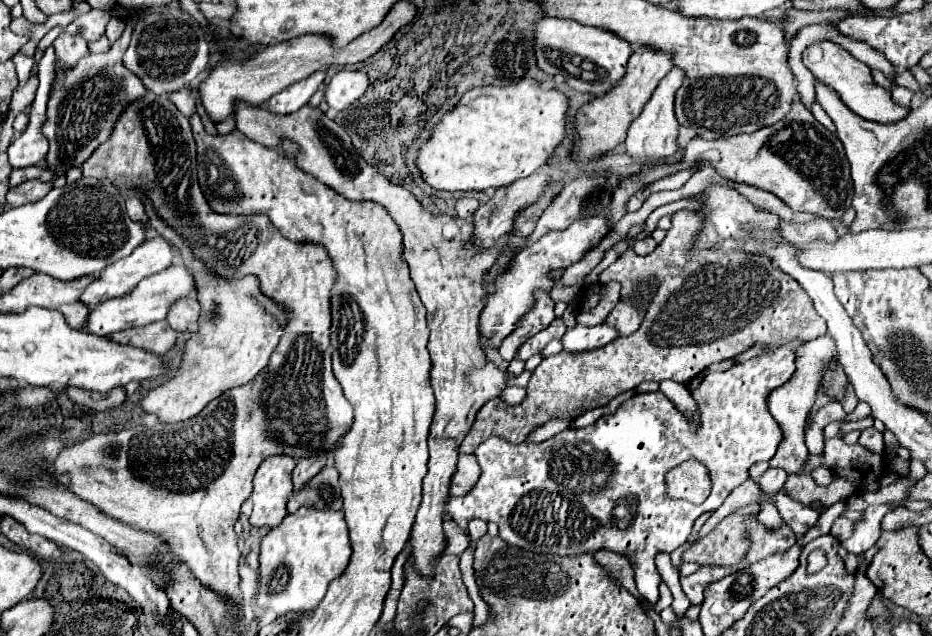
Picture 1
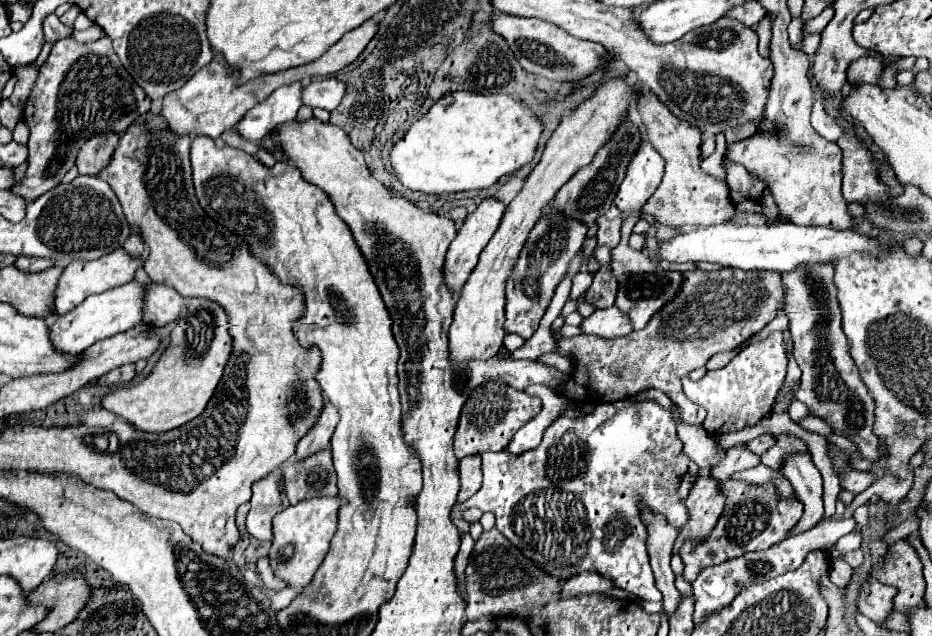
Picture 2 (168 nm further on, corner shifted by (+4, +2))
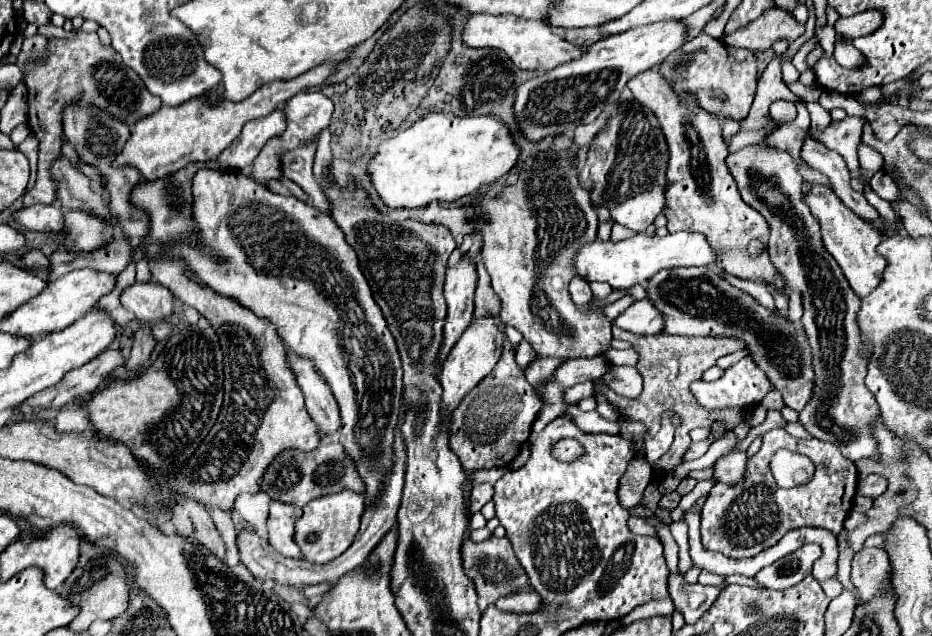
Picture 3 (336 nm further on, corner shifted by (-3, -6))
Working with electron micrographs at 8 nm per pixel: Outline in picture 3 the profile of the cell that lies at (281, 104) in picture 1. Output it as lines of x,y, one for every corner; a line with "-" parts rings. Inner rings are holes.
275,108
271,114
251,120
243,126
239,138
227,146
221,156
219,164
225,170
243,170
253,164
253,158
261,152
261,148
275,138
275,134
283,134
287,122
283,118
283,108

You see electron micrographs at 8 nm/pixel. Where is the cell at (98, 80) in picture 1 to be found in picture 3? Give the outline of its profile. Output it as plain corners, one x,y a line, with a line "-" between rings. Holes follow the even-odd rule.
79,32
75,40
51,40
49,56
43,64
31,64
27,68
25,86
29,90
29,128
39,140
39,174
31,190
25,192
23,204
53,204
55,202
55,182
51,182
51,162
59,158
63,148
63,114
67,104
79,104
81,108
99,108
117,120
133,126
139,118
153,114
161,100
145,88
141,78
121,60
121,56
111,48
103,46
97,34

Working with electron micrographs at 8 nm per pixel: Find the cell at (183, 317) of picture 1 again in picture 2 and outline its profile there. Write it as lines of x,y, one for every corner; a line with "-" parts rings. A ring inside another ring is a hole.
148,282
148,286
144,286
144,324
166,326
178,318
182,308
184,298
174,288
154,282

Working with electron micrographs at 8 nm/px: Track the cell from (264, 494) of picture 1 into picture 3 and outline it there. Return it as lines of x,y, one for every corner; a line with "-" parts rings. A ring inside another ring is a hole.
271,500
269,504
269,518
267,518
267,530
269,530
269,544
283,556
289,558
301,558
301,552
297,544
293,542
293,522
301,516
301,508

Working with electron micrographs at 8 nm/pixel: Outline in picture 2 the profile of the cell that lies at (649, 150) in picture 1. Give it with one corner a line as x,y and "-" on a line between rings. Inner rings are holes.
642,138
640,150
636,158
632,158
626,178
620,184
620,190
614,198
614,206
620,212
638,212
644,202
656,192
658,184
662,182
664,174
664,160
660,154
650,146
648,138

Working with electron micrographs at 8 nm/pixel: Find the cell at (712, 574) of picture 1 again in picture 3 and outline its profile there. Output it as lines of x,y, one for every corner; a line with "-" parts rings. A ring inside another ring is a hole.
783,428
771,430
763,436
761,450
747,460
747,472
745,482
737,486
727,484
715,484
709,492
709,498
705,500
703,514
701,514
701,540
707,550
721,552
729,558
751,558
757,556
761,550
775,546
789,530
803,528
803,526
821,526
831,530
833,534
839,534
843,528
843,520
847,518
851,506
853,506
853,494
851,500
845,498
847,478
857,478
855,464
841,456
837,446
831,446
831,442
823,440
801,440
787,434
-
785,448
806,455
815,464
815,476
803,486
795,488
779,488
771,468
769,460
771,456

